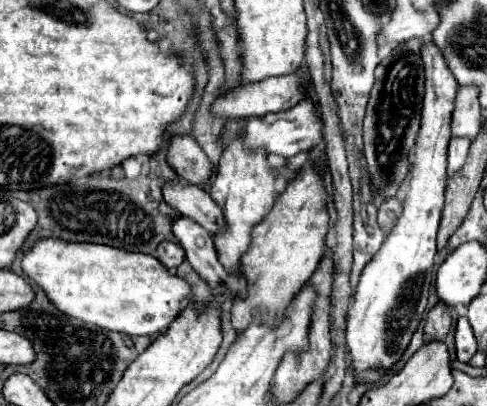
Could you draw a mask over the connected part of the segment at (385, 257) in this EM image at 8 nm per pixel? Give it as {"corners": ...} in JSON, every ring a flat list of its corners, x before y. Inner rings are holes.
{"corners":[[428,40,422,46,422,58,426,68,426,94,422,126,416,140,416,162,410,174,410,190,406,194,408,202,400,216,400,224,396,224,396,230,388,234,378,254,364,268,354,294,354,304,346,318,346,344,352,354,352,366,358,372,356,376,364,382,376,382,380,378,378,370,390,368,402,356,428,302,436,256,436,230,444,206,444,166,450,142,450,114,458,84,434,42]]}

